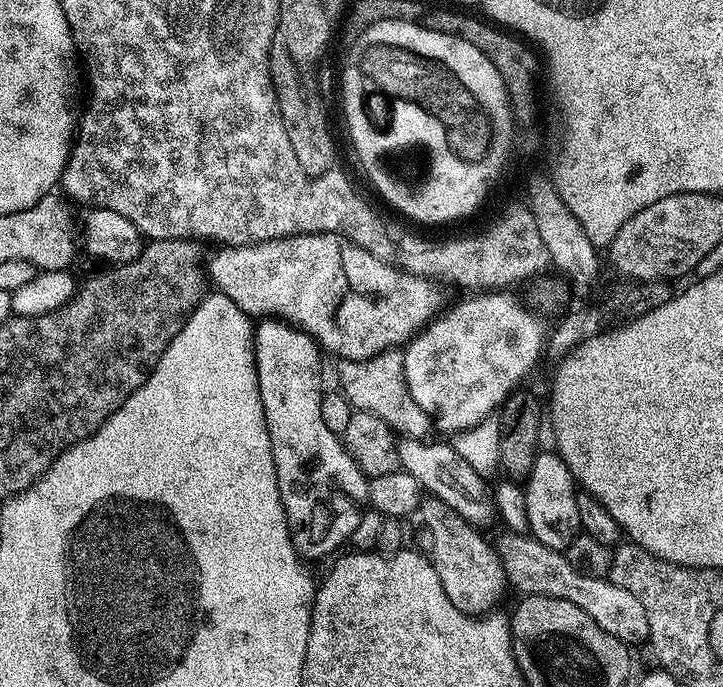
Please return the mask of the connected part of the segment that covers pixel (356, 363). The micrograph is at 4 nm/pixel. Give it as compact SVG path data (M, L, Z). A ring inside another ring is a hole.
M389 350L380 352L377 356L372 356L368 360L340 360L338 366L340 366L339 391L349 401L353 409L369 412L370 414L378 414L378 418L386 421L393 430L400 433L403 437L424 438L428 436L428 431L433 431L434 421L432 417L426 414L426 410L422 410L422 406L418 406L418 402L414 400L408 389L408 383L404 380L403 351Z

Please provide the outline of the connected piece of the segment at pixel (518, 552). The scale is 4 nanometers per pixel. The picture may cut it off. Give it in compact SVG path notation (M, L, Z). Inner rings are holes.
M518 534L508 539L510 539L508 542L499 544L498 551L509 583L514 588L522 590L521 593L545 595L573 602L580 609L586 610L598 626L607 633L614 634L624 643L634 644L642 641L645 643L651 637L646 608L636 594L618 586L607 577L580 572L563 551L546 547L532 536Z

